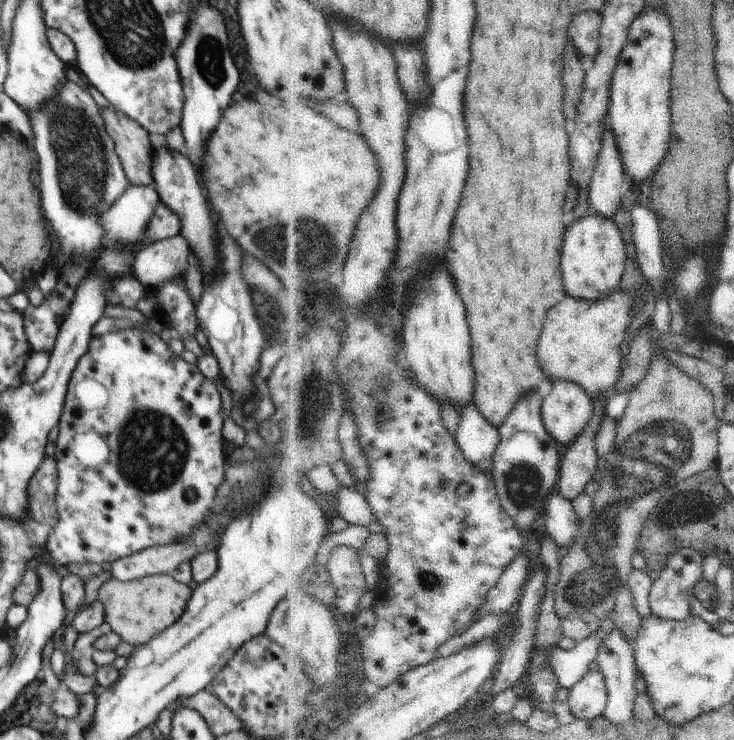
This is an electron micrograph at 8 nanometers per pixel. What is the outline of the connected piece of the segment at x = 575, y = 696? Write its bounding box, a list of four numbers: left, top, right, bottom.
[568,666,609,720]

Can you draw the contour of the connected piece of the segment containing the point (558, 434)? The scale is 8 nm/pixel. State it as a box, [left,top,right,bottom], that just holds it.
[543,380,595,450]

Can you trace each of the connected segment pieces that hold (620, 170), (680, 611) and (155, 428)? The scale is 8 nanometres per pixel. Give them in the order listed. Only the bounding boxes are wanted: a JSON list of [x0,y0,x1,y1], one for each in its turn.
[[589,127,628,219],[651,552,706,620],[46,329,226,565]]

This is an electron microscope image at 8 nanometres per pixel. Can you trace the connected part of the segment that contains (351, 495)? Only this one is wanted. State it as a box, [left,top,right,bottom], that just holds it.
[336,486,377,527]

